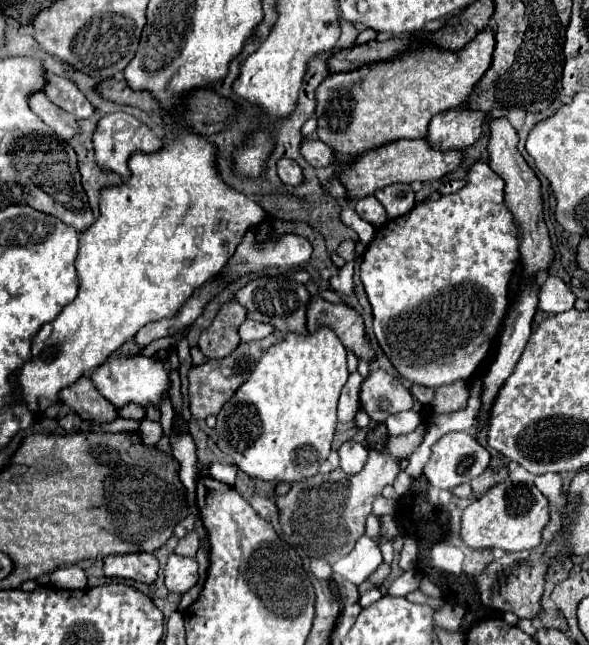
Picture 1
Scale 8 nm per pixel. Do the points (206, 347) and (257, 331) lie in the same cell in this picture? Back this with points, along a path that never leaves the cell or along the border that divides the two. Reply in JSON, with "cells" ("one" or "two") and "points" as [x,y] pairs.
{"cells":"two","points":[[241,342],[239,336],[239,328],[240,325],[242,325],[242,323],[246,321],[247,318]]}

